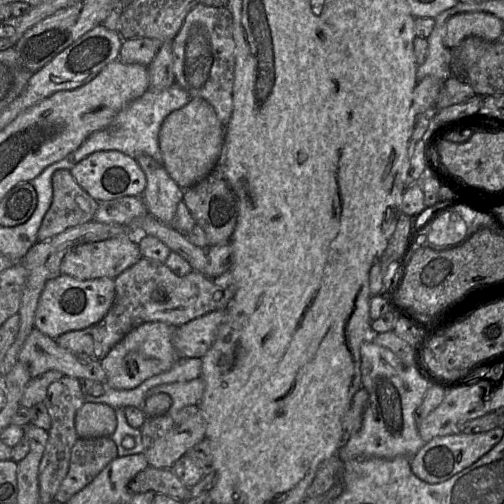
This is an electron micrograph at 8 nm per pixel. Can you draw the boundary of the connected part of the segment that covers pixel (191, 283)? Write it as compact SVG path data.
M142 257L136 264L122 272L114 280L115 297L107 314L98 323L88 328L66 332L57 337L55 341L60 347L76 355L85 354L100 362L117 343L141 324L165 322L174 327L180 326L218 310L218 303L223 296L223 290L203 273L193 270L185 276L178 276L164 263L145 257Z

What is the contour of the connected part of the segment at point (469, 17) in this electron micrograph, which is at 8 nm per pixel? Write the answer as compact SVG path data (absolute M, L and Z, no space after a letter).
M462 12L452 16L445 26L444 44L458 46L470 36L496 41L503 34L503 22L488 12Z

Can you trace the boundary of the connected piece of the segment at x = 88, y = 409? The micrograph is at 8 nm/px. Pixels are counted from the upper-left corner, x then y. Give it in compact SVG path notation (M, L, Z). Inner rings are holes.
M84 402L75 415L79 438L111 436L117 426L115 409L107 404Z

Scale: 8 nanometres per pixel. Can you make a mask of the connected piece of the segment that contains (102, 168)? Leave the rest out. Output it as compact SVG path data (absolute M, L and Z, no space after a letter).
M117 150L94 152L70 170L76 182L96 201L109 201L124 196L141 196L146 187L146 176L139 163Z

